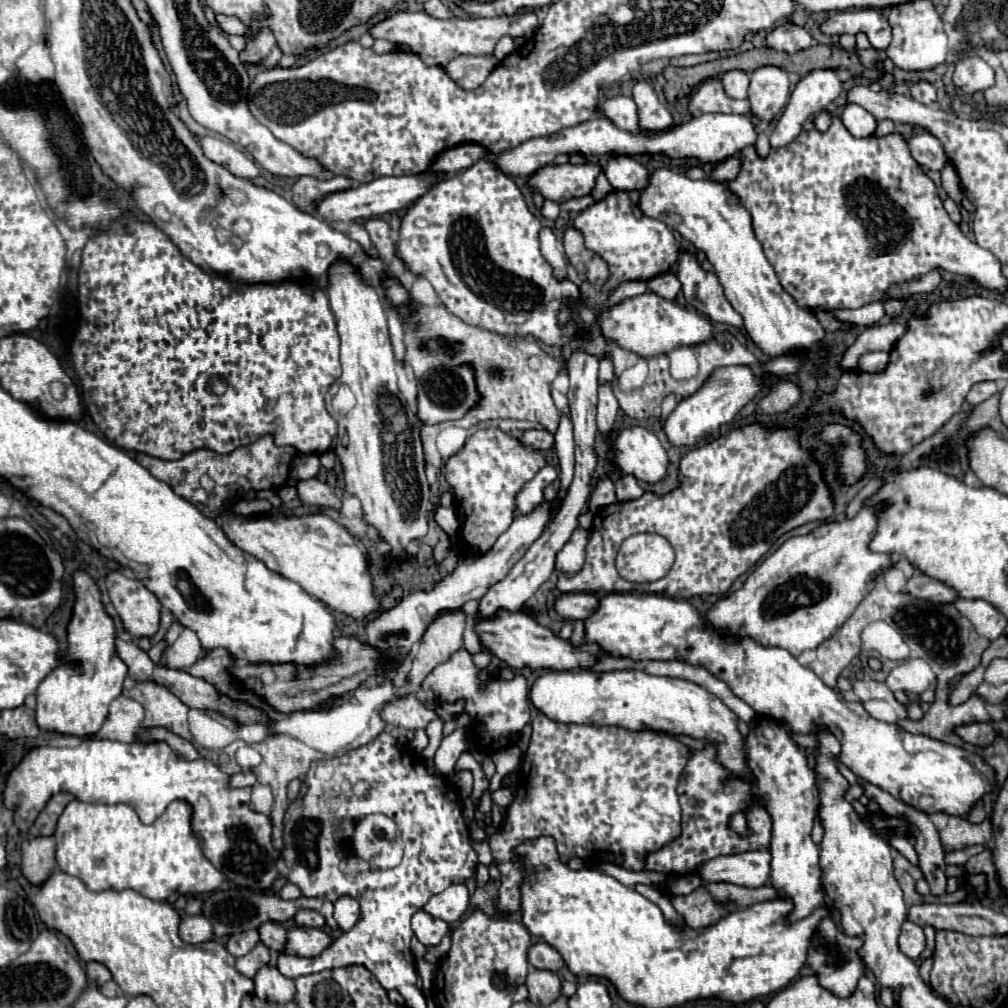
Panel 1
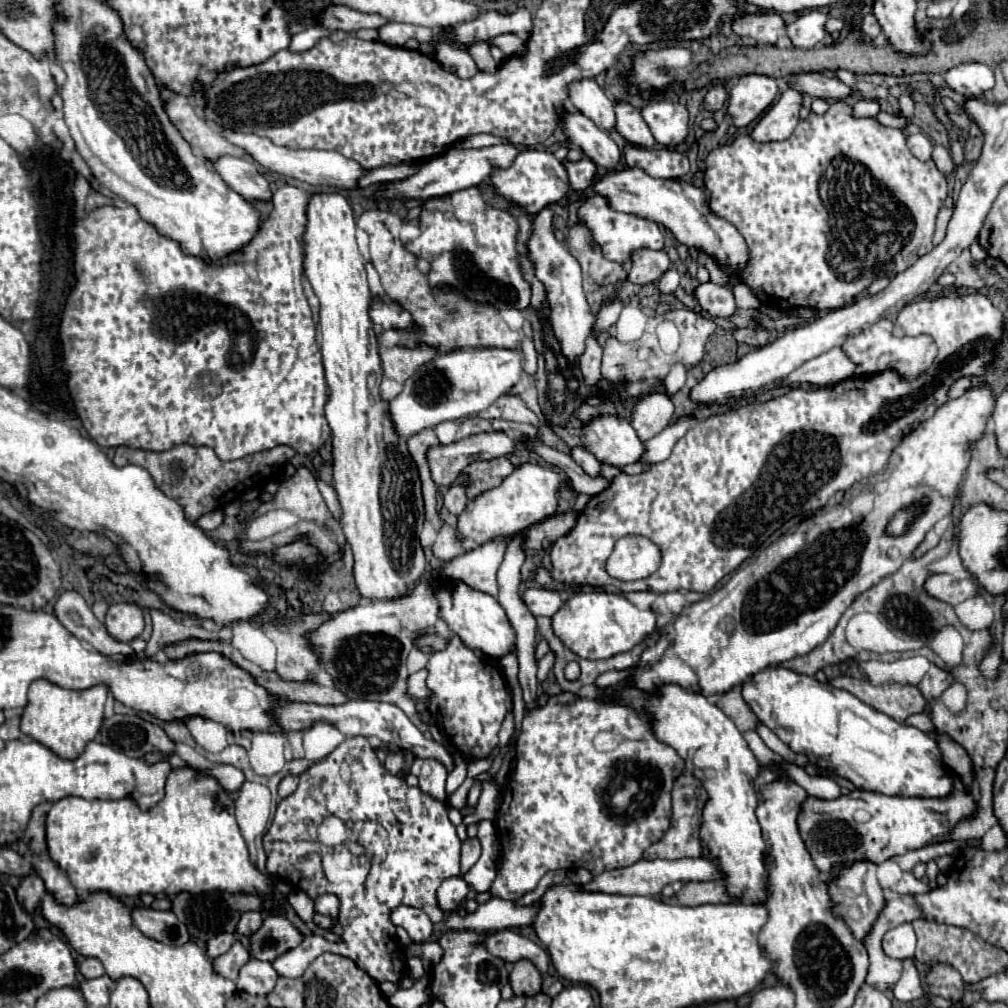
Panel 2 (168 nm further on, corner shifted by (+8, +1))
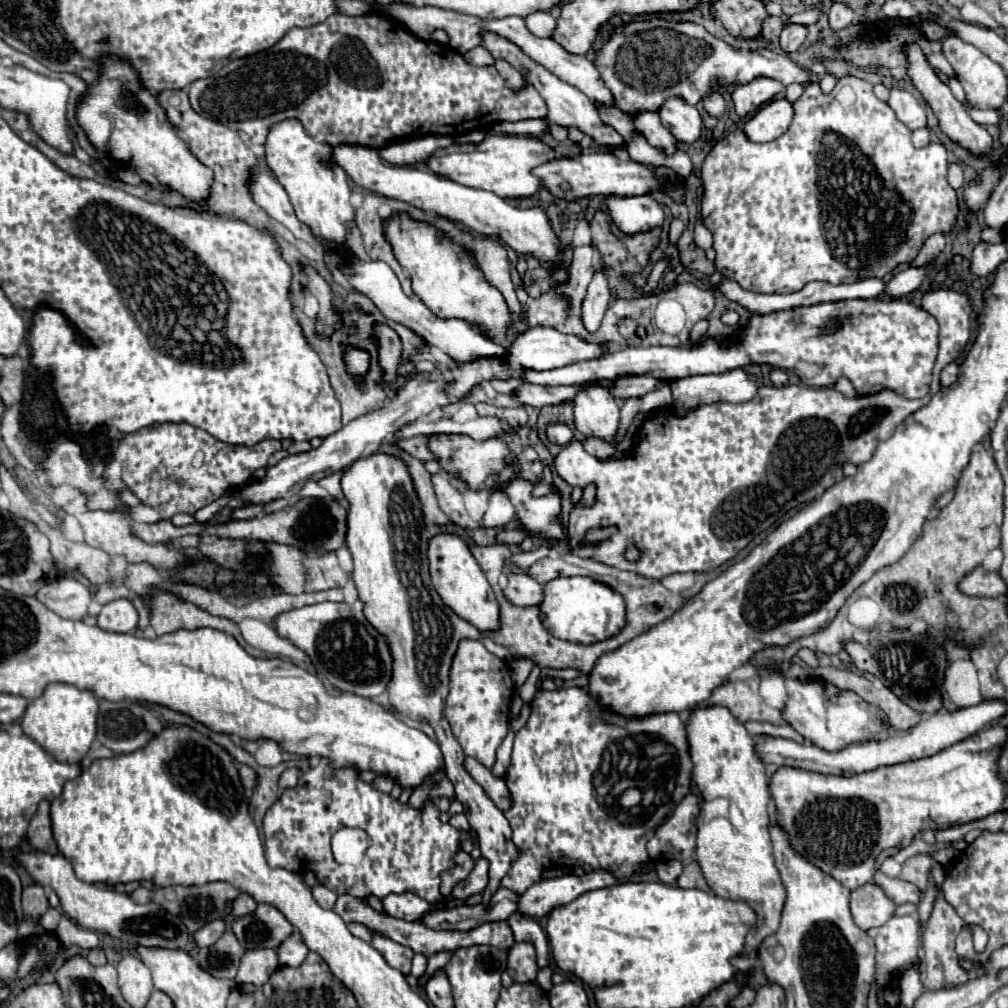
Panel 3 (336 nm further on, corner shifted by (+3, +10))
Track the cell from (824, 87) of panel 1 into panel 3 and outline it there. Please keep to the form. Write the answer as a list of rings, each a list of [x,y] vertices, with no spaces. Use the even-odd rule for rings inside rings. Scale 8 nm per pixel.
[[[775,99],[761,107],[743,127],[745,135],[755,143],[767,143],[781,137],[793,121],[793,103]]]

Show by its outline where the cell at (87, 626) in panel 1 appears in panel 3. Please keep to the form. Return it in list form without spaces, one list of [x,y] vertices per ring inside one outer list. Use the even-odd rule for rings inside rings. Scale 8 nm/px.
[[[49,683],[43,695],[27,705],[27,711],[21,719],[21,727],[25,735],[41,743],[41,747],[45,747],[45,751],[49,751],[55,759],[61,759],[65,763],[79,763],[85,759],[95,739],[97,713],[99,699],[93,691],[79,691],[75,685],[67,683]]]

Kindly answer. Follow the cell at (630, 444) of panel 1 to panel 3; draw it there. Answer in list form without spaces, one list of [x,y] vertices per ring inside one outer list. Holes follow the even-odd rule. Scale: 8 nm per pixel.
[[[589,385],[589,391],[581,391],[581,395],[577,395],[573,409],[575,409],[577,431],[581,431],[587,437],[597,437],[605,443],[615,443],[617,441],[617,433],[619,433],[619,427],[621,427],[619,407],[615,403],[615,397],[611,397],[605,387]]]

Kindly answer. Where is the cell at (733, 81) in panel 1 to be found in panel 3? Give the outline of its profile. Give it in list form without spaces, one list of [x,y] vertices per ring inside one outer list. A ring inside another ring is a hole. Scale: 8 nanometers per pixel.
[[[713,91],[711,95],[707,95],[707,97],[703,99],[703,107],[705,107],[705,111],[707,111],[709,115],[721,117],[723,111],[725,111],[725,99],[723,99],[723,95],[721,95],[719,91]]]

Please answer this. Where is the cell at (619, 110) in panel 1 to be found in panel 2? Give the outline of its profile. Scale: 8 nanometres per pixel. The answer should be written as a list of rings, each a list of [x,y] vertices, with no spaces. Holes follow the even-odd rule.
[[[628,102],[616,104],[616,130],[632,144],[642,148],[652,148],[656,144],[648,124],[644,122],[640,108],[634,108]]]

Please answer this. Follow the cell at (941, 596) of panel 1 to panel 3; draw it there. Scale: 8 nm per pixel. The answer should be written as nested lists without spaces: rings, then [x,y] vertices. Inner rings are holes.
[[[983,567],[969,571],[957,587],[969,597],[1001,597],[1007,593],[1005,581],[999,577],[999,573],[989,573]]]

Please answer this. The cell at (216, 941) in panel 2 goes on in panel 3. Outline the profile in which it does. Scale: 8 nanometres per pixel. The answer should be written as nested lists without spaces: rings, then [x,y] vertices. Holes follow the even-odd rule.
[[[217,919],[213,923],[207,923],[205,927],[201,927],[201,931],[195,933],[195,943],[199,947],[211,947],[223,933],[225,933],[225,923]]]

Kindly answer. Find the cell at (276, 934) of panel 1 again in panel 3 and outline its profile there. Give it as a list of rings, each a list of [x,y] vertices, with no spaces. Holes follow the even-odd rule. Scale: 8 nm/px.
[[[241,893],[235,901],[233,901],[233,915],[235,917],[247,917],[249,913],[253,913],[257,907],[257,903],[253,901],[251,895],[247,893]]]

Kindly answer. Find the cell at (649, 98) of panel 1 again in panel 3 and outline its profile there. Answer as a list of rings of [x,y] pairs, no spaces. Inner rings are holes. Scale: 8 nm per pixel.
[[[669,97],[659,109],[659,117],[677,141],[693,143],[701,135],[699,111],[679,97]]]

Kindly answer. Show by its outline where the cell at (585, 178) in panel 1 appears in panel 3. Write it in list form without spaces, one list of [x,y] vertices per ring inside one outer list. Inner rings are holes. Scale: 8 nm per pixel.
[[[489,135],[485,137],[485,143],[473,145],[449,145],[433,159],[429,159],[427,167],[431,167],[437,175],[445,175],[455,183],[461,183],[465,187],[473,189],[485,189],[491,191],[503,199],[515,199],[515,197],[531,197],[539,189],[543,189],[543,181],[533,175],[533,169],[553,161],[557,155],[553,147],[543,143],[539,137],[513,137],[513,135]]]

